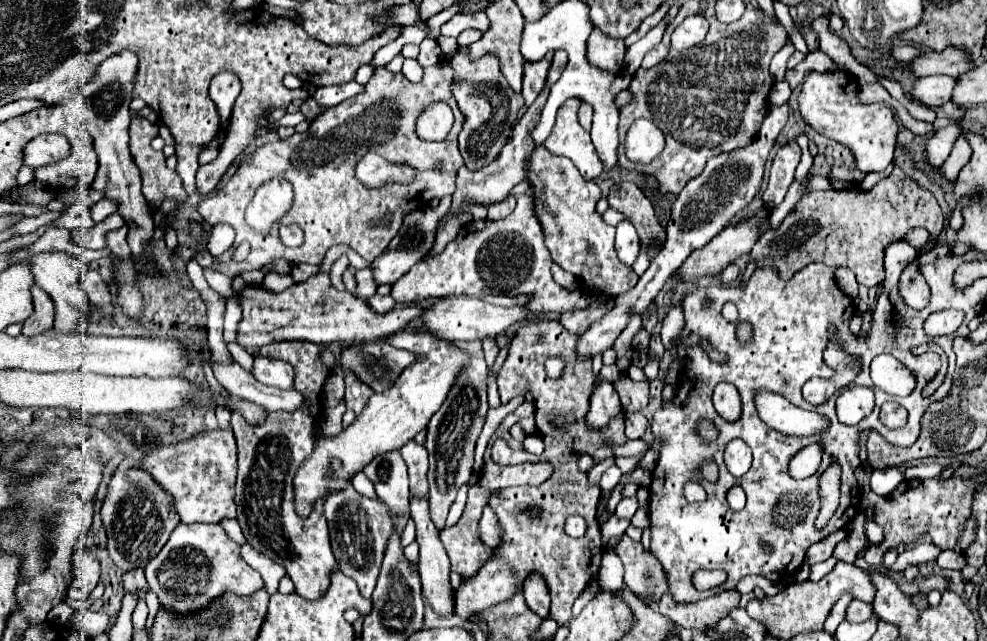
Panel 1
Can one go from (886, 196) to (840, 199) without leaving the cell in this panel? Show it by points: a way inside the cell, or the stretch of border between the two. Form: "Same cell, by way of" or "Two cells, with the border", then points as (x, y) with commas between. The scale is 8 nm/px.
Same cell, by way of (863, 201)

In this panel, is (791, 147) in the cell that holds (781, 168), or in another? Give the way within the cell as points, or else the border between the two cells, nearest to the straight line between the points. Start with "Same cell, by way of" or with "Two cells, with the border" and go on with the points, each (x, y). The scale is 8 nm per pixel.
Same cell, by way of (787, 158)

